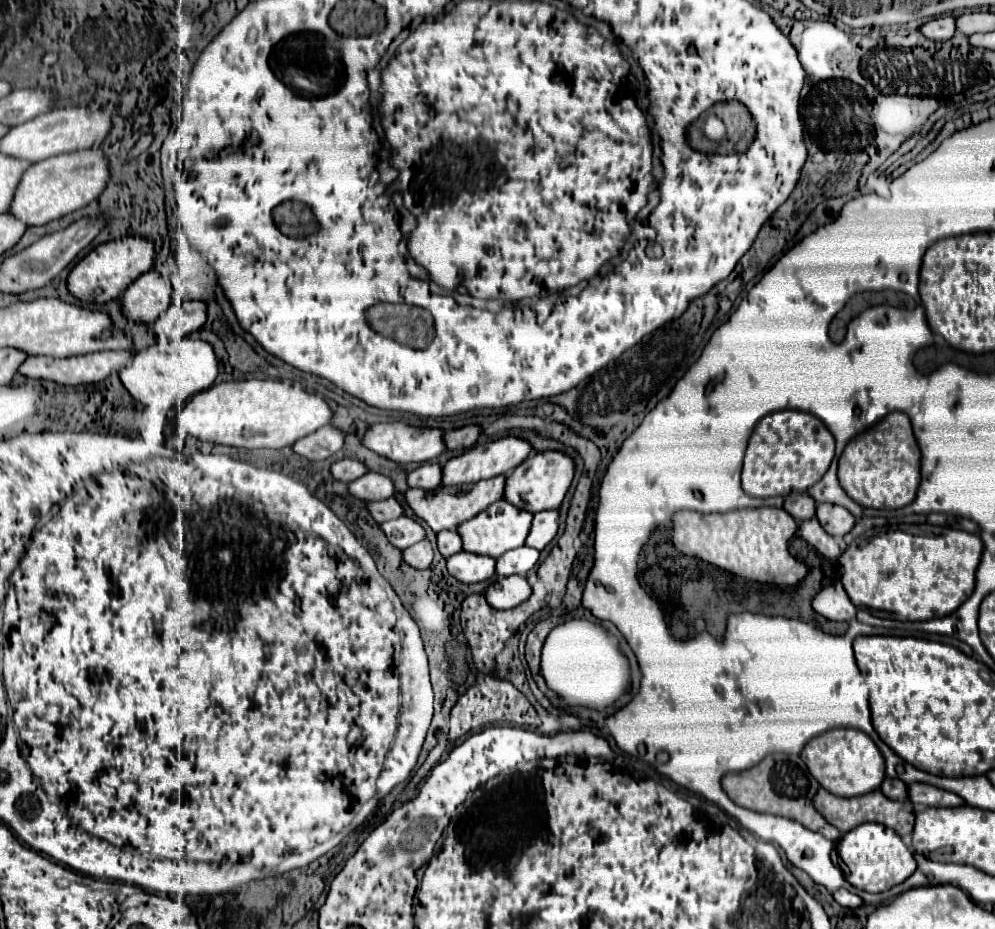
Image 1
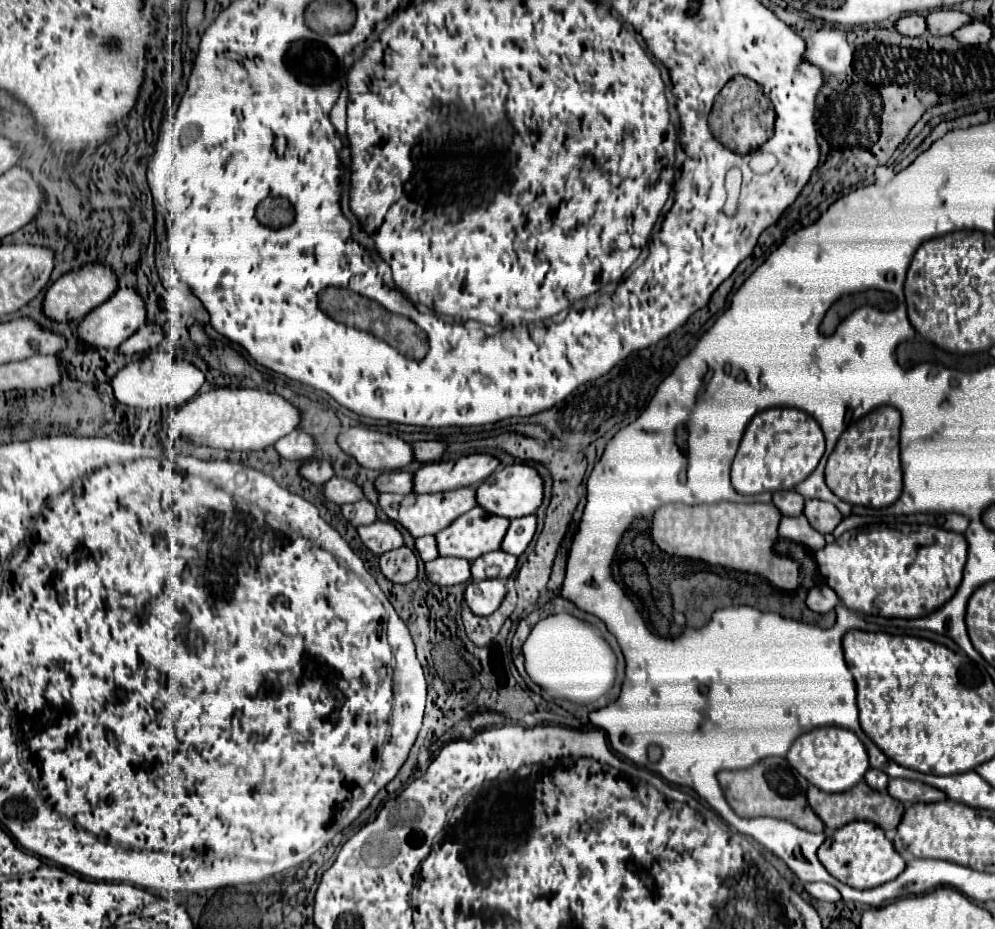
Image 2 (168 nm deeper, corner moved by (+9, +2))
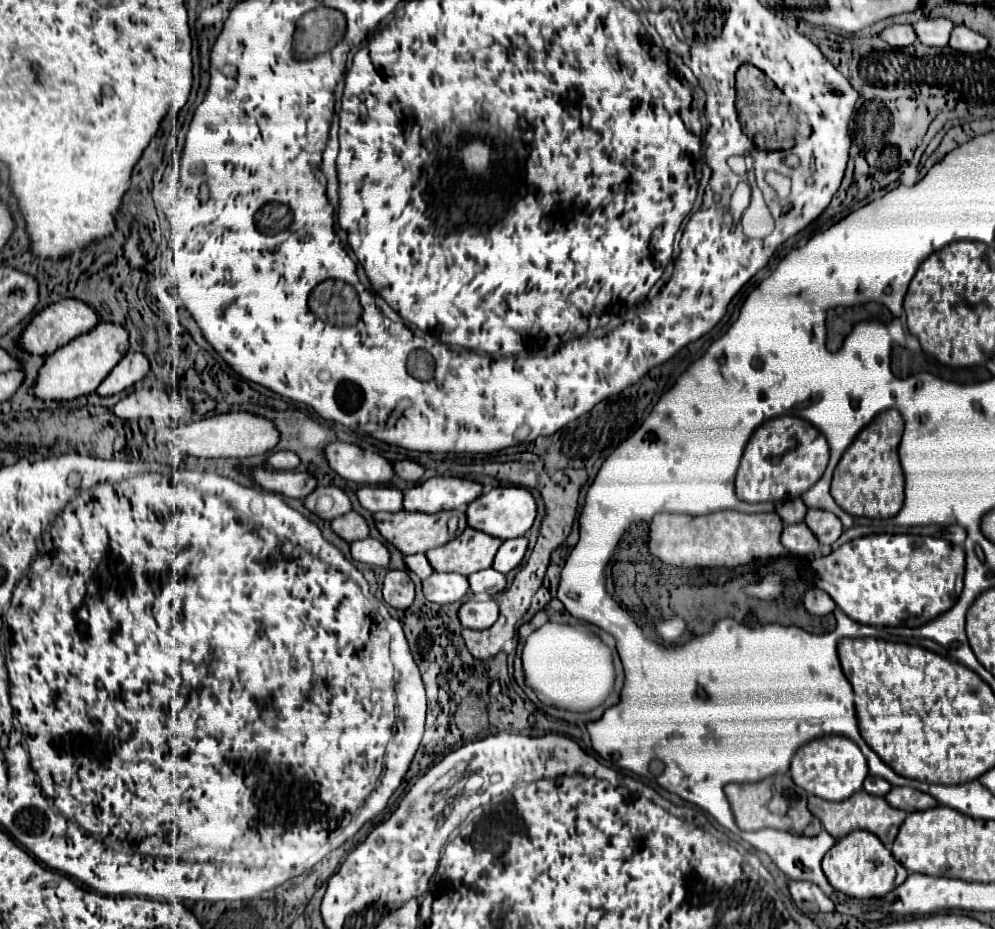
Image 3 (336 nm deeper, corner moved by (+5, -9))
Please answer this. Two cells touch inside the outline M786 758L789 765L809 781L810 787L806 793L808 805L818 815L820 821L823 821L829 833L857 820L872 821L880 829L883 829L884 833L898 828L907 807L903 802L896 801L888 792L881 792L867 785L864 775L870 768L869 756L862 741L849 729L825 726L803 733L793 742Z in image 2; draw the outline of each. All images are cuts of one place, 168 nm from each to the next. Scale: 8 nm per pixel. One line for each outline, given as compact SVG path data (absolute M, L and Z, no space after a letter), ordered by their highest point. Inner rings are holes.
M836 726L818 727L803 733L793 742L786 758L795 771L822 791L849 790L864 780L865 772L870 768L862 741L849 729Z
M865 780L851 786L849 790L842 791L822 791L822 789L810 784L806 796L808 805L818 815L820 821L823 821L829 833L857 820L872 821L880 829L883 829L884 833L896 830L907 808L903 802L896 801L888 792L872 789Z

